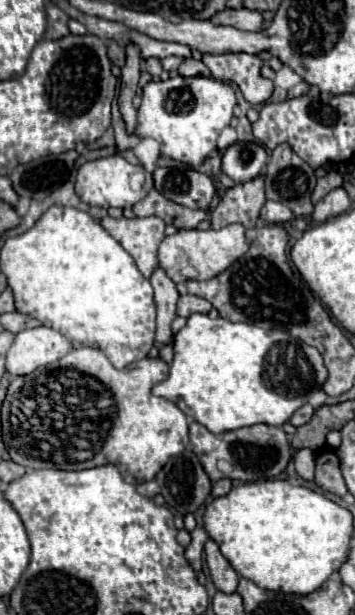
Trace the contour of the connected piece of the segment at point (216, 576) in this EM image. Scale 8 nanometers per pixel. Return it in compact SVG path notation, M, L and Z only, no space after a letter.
M208 539L204 545L204 551L206 551L206 563L210 569L210 577L212 577L214 587L222 593L234 593L238 587L238 575L230 567L230 563L222 557L218 545L212 539Z

